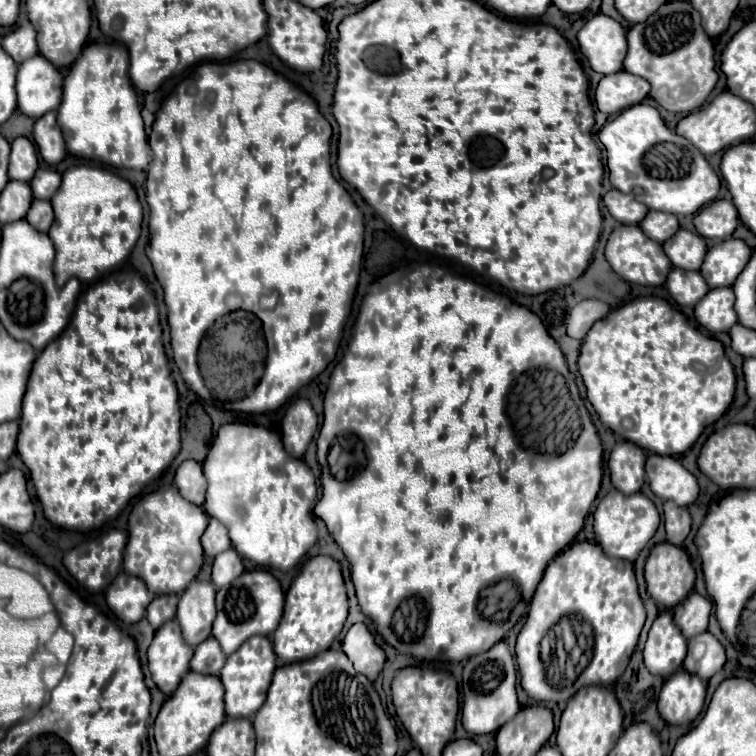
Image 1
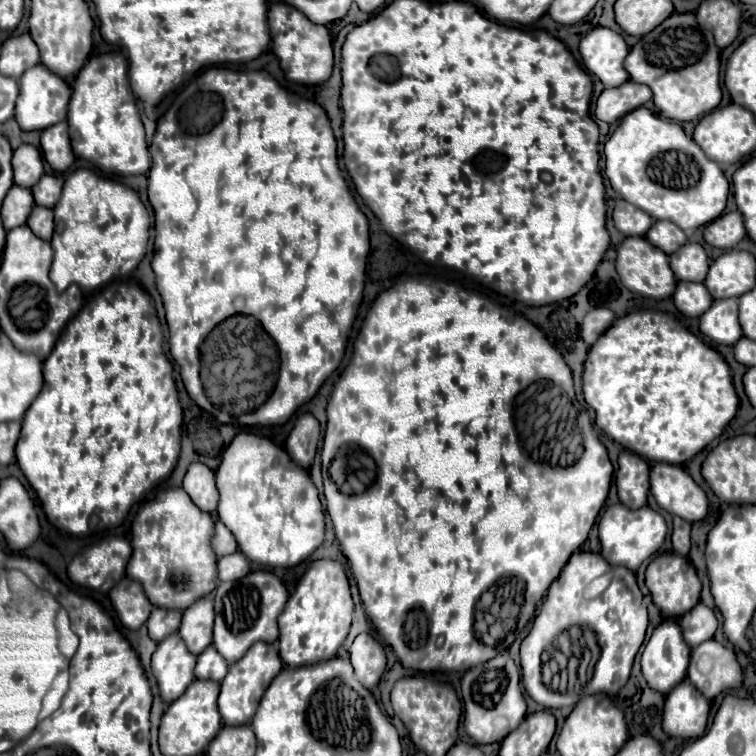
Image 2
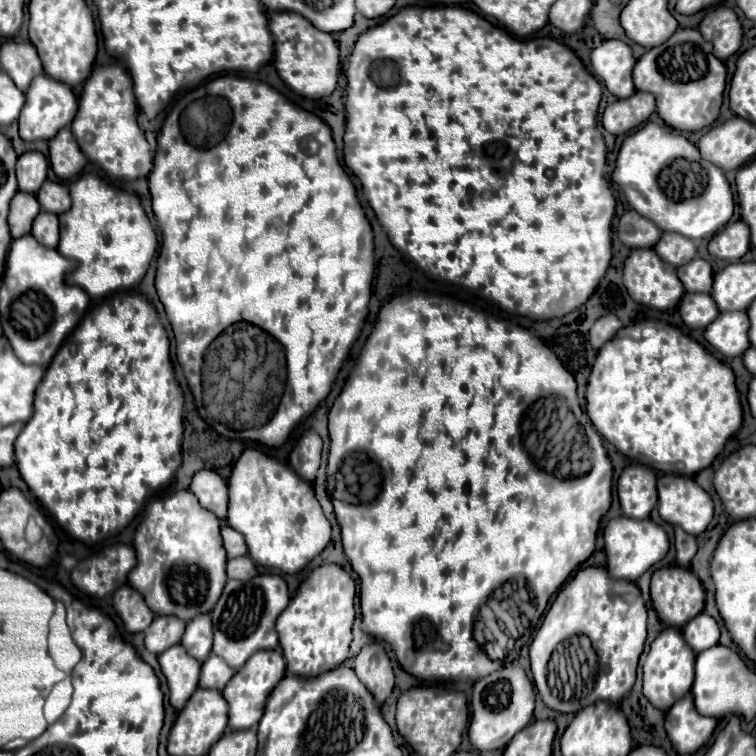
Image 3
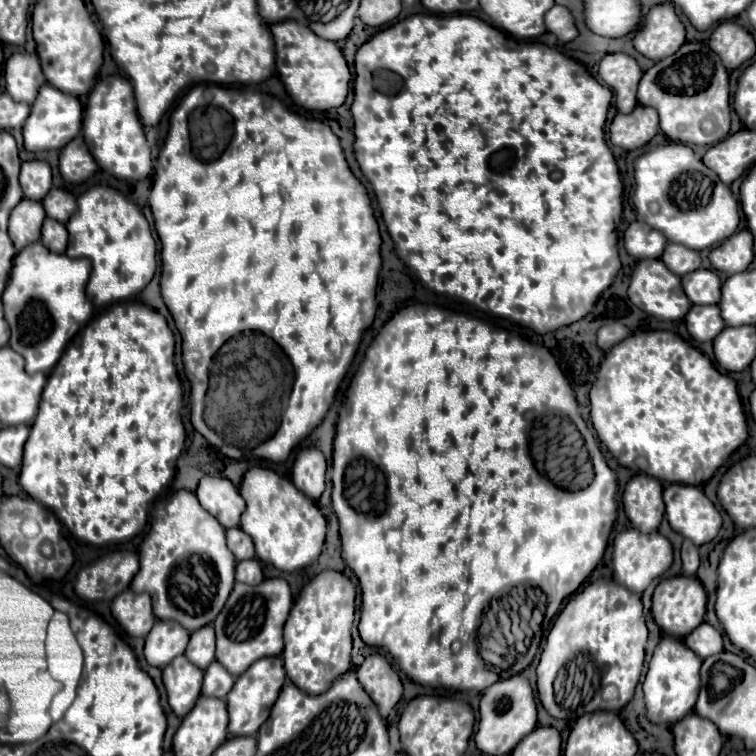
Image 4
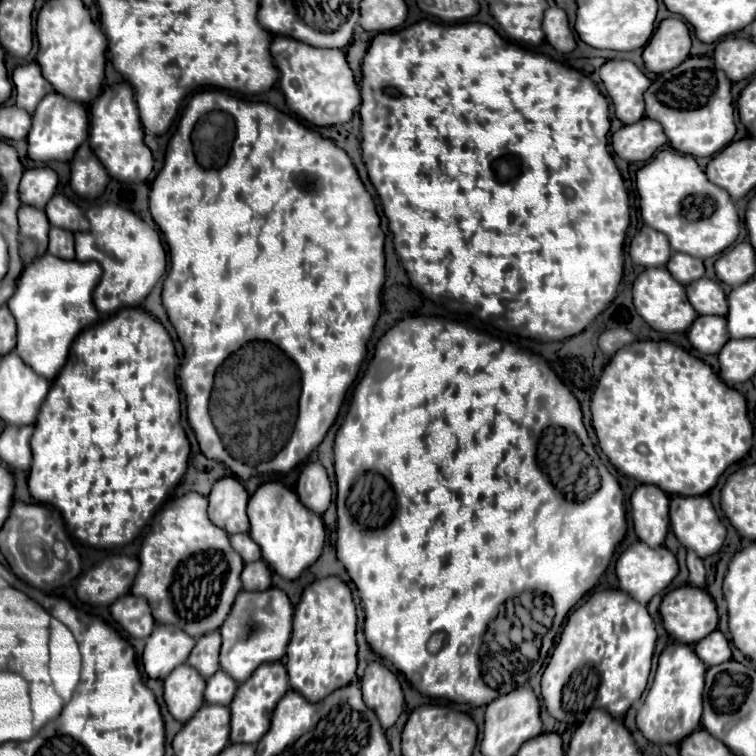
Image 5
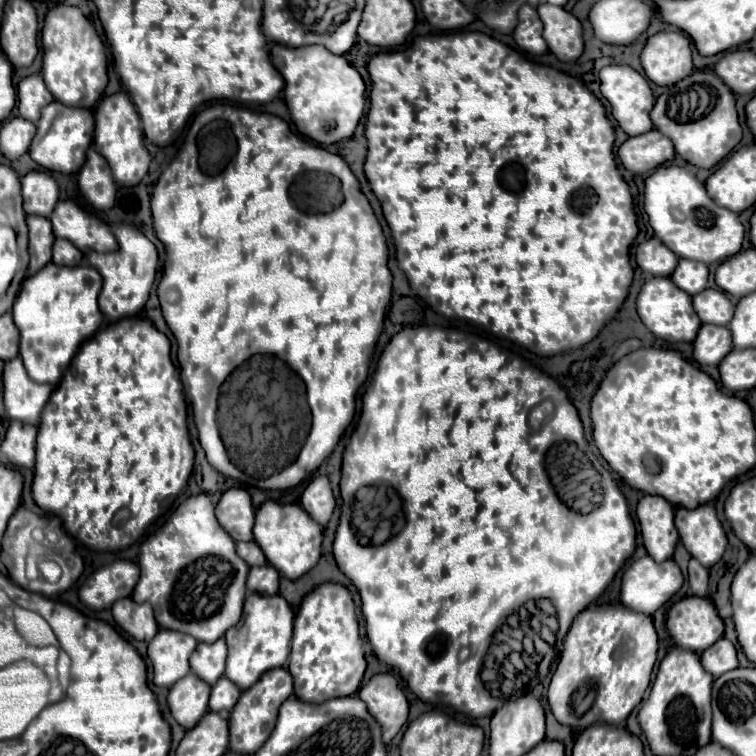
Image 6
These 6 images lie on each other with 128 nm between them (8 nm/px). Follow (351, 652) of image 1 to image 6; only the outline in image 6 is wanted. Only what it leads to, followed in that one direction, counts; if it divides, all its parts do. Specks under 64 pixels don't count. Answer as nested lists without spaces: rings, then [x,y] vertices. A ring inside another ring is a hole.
[[[376,674],[358,690],[358,696],[366,702],[368,712],[382,726],[384,744],[390,744],[408,720],[408,700],[396,678],[392,674]]]

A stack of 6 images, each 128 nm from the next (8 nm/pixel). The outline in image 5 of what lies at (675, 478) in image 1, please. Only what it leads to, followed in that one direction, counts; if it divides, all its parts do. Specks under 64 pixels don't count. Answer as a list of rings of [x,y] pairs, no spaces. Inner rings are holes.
[[[672,496],[670,520],[680,544],[694,550],[700,558],[716,554],[726,540],[726,528],[718,520],[708,496]]]

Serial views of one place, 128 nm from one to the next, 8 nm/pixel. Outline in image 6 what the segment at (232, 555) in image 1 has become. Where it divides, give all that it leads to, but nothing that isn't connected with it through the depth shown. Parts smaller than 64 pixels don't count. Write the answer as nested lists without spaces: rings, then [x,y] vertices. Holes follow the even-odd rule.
[[[270,564],[250,568],[248,574],[248,590],[258,594],[276,594],[280,586],[280,574]]]

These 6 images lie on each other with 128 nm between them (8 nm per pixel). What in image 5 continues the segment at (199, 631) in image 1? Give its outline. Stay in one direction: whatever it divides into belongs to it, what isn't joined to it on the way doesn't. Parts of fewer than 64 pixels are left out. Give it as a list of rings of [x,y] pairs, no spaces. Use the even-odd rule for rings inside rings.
[[[210,632],[210,634],[204,634],[196,642],[194,650],[190,652],[188,664],[192,664],[192,668],[196,668],[200,672],[200,676],[204,676],[206,680],[208,680],[208,676],[212,676],[212,672],[220,670],[220,664],[218,664],[220,644],[222,644],[220,632]]]

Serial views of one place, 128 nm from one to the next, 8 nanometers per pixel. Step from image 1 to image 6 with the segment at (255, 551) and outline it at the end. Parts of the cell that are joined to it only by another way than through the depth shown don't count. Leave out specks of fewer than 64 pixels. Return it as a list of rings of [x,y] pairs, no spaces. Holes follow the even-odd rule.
[[[266,502],[256,512],[254,540],[266,554],[268,564],[272,564],[282,576],[296,580],[312,570],[322,554],[322,526],[316,524],[300,506]]]

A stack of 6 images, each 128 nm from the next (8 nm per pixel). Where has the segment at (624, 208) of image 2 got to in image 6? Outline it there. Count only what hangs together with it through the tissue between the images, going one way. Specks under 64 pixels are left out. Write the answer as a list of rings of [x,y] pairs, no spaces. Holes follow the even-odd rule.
[[[650,238],[638,246],[636,262],[652,276],[670,276],[678,264],[678,256],[658,238]]]

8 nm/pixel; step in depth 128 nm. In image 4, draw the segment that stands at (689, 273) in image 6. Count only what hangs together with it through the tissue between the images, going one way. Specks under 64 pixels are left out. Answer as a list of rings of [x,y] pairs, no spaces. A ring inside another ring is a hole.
[[[668,244],[662,256],[662,262],[666,264],[666,268],[676,274],[676,276],[684,276],[688,272],[694,272],[696,268],[700,268],[700,254],[684,248],[680,244]]]

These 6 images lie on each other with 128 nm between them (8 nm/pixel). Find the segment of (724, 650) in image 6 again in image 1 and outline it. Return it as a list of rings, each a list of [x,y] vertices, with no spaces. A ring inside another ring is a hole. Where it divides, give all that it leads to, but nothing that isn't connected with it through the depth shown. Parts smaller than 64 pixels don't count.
[[[692,592],[682,604],[674,608],[674,620],[684,632],[684,636],[692,638],[708,630],[710,612],[712,612],[712,602],[700,596],[698,592]]]

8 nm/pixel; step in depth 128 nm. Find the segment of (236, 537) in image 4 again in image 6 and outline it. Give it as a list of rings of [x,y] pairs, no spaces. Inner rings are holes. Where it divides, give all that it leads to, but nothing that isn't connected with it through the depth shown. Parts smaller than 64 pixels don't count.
[[[238,542],[236,544],[236,552],[238,556],[248,564],[248,566],[256,566],[256,564],[266,564],[266,556],[260,550],[260,546],[256,542]]]

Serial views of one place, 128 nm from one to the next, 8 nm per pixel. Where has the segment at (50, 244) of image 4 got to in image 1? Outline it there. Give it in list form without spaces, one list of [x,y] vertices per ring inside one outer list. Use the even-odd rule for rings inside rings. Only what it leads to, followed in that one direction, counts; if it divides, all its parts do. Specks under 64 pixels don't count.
[[[34,200],[28,214],[26,214],[26,220],[38,230],[38,232],[48,232],[54,216],[52,216],[52,206],[48,200]]]

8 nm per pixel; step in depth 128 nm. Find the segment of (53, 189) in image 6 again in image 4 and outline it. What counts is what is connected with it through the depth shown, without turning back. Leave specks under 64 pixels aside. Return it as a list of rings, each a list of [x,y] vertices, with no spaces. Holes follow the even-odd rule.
[[[42,160],[24,162],[20,170],[20,186],[24,198],[40,202],[52,188],[52,168],[48,166],[48,162]]]

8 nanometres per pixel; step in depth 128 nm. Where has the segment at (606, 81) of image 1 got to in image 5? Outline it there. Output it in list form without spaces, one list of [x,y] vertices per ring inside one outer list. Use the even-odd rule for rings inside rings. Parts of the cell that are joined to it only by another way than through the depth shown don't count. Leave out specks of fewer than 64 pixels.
[[[650,118],[622,126],[616,134],[612,134],[612,148],[626,162],[646,162],[666,142],[668,138],[664,136],[662,126]]]

